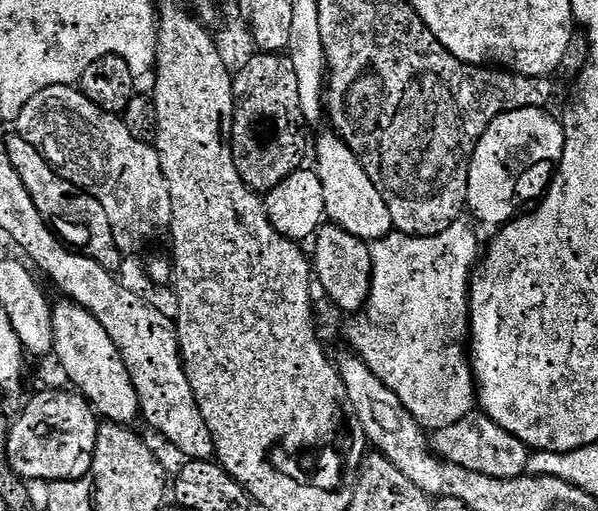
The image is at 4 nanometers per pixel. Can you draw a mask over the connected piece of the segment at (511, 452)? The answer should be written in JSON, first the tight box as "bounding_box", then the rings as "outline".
{"bounding_box":[432,409,531,478],"outline":[[[473,409],[471,412],[456,417],[454,422],[433,432],[432,435],[433,450],[447,461],[454,465],[462,465],[465,469],[480,470],[492,478],[516,478],[526,473],[527,463],[531,457],[531,450],[514,433],[502,428],[494,422],[485,412]]]}

